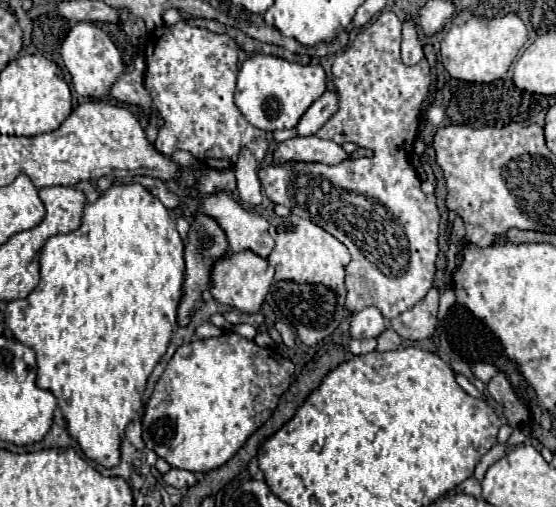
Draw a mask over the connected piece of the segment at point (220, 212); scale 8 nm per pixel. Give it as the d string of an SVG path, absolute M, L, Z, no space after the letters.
M231 192L197 196L201 198L201 210L215 218L219 226L223 226L229 240L229 248L233 252L251 250L261 258L267 258L271 254L275 244L267 232L269 224L263 216L241 208Z

